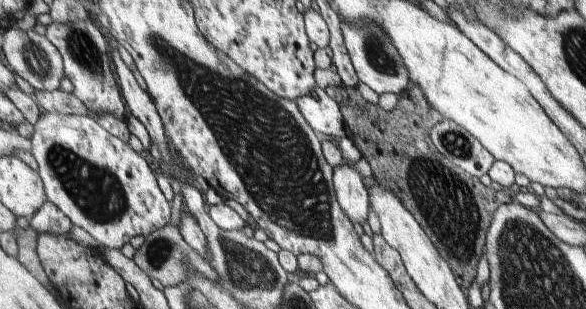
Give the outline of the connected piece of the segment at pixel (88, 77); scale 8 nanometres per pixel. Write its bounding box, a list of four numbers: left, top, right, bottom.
[45,19,127,121]

